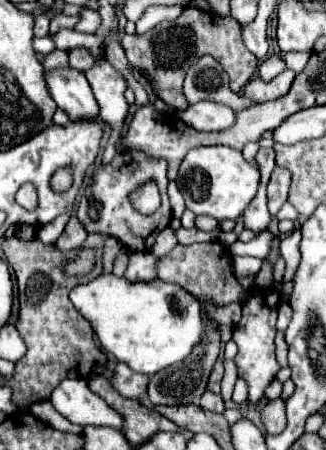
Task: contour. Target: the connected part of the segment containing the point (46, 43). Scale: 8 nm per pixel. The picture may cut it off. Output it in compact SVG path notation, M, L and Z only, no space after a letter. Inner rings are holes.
M46 36L46 38L36 38L36 40L34 40L34 50L46 56L46 54L50 54L52 50L56 50L56 46L54 46L54 40Z

